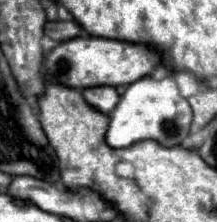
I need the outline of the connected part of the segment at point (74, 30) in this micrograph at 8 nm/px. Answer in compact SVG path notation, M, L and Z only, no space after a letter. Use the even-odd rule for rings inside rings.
M71 20L71 22L47 22L45 34L57 42L63 42L63 40L71 40L71 38L81 36L83 30L75 20Z

